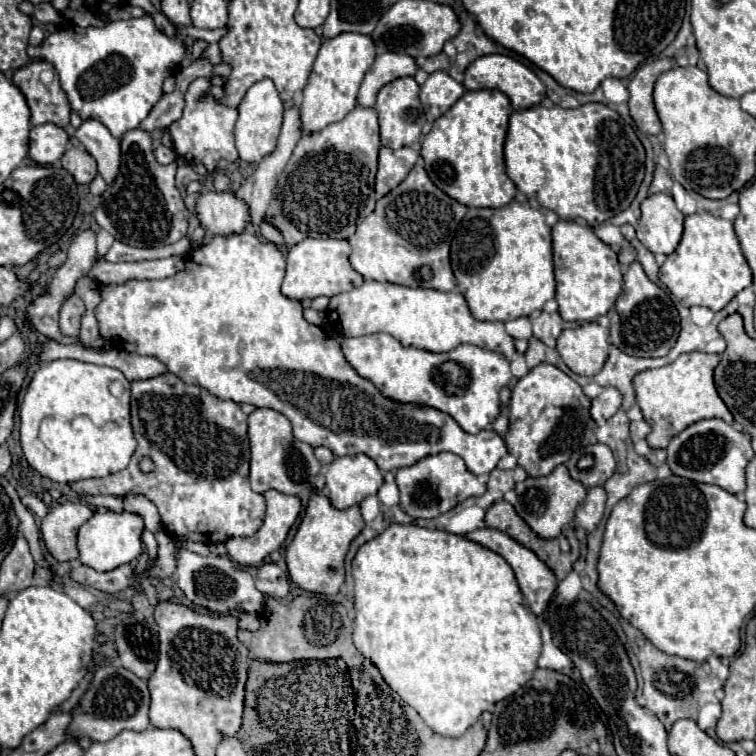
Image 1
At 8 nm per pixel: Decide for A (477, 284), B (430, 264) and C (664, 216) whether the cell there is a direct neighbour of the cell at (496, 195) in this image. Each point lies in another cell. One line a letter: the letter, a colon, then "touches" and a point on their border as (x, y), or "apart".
A: touches (492, 207)
B: touches (440, 187)
C: apart

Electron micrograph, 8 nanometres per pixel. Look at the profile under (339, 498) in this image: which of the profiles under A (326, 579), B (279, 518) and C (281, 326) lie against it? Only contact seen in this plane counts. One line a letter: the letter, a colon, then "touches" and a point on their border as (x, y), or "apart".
A: touches (341, 508)
B: apart
C: touches (368, 456)

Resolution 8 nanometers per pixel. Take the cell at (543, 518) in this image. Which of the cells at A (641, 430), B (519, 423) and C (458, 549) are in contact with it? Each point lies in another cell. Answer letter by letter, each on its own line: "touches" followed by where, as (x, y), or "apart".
A: apart
B: touches (548, 473)
C: apart

